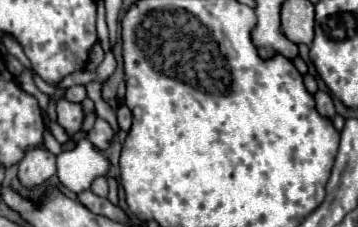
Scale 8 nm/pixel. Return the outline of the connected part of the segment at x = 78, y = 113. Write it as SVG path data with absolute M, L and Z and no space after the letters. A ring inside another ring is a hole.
M62 98L58 102L58 124L68 132L68 134L76 134L84 122L84 108L78 102L70 102L66 98Z

